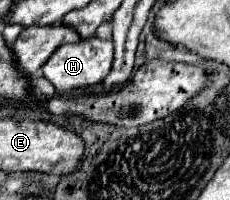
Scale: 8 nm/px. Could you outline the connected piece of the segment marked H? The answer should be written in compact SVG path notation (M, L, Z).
M91 36L87 40L63 44L61 48L57 48L43 64L43 76L55 86L59 94L65 94L77 88L89 88L103 82L105 76L111 72L111 64L113 64L113 42L101 40L99 36Z

